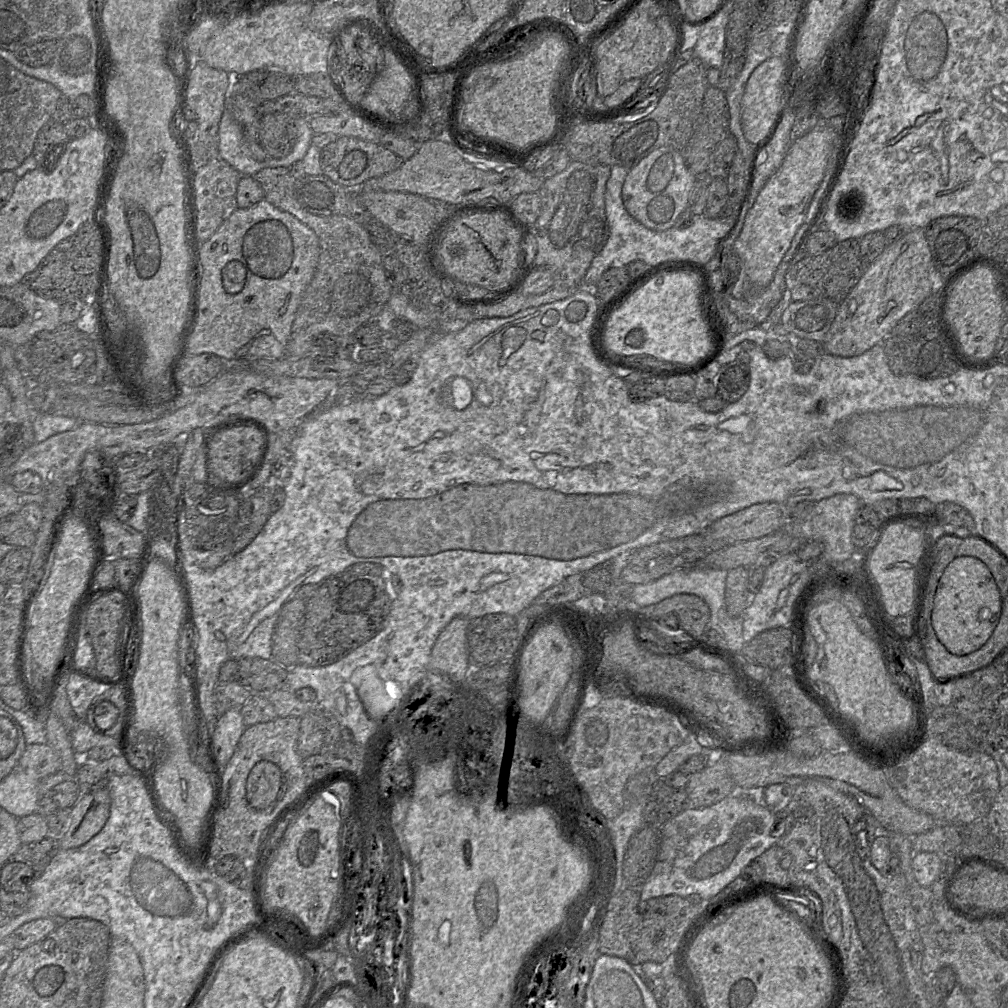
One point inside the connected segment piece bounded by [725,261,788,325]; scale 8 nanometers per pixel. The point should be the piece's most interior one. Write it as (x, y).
(754, 309)

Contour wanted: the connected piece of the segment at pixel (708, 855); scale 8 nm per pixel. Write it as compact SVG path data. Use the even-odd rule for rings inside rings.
M730 795L704 808L685 808L659 831L657 861L640 888L640 899L667 895L716 899L746 866L776 844L772 835L776 821L777 815L762 802L741 795Z

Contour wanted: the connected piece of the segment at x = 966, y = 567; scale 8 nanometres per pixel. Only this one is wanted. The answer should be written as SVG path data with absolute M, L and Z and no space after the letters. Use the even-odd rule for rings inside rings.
M978 558L954 559L945 568L935 593L932 626L948 652L964 656L980 649L995 630L1001 615L1002 597L988 567Z

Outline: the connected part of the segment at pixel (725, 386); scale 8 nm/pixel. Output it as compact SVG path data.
M739 361L722 365L717 374L717 396L727 403L734 403L745 394L749 383L749 365Z

